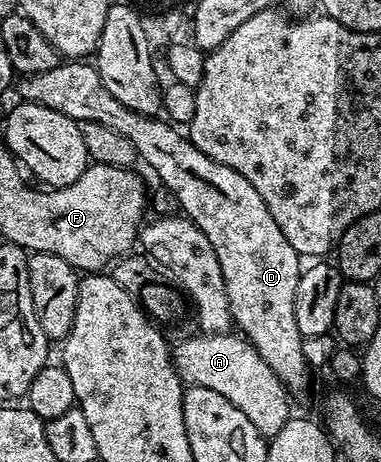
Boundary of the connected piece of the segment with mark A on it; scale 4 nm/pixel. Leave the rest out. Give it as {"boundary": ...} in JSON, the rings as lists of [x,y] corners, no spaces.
{"boundary":[[[197,333],[176,346],[174,370],[179,378],[183,383],[212,388],[212,392],[220,392],[224,400],[236,404],[236,408],[240,408],[240,412],[244,412],[244,416],[248,416],[248,420],[256,424],[263,438],[267,440],[274,438],[276,432],[280,432],[280,428],[284,428],[284,424],[292,416],[291,391],[279,380],[276,372],[272,372],[272,368],[264,364],[254,345],[237,333]]]}

